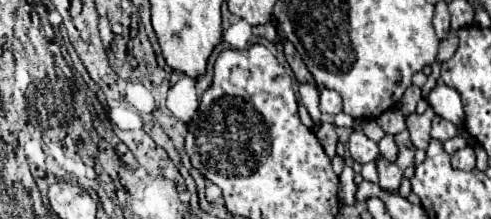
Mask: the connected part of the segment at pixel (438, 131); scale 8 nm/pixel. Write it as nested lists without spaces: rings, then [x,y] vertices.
[[[439,116],[433,118],[433,130],[431,130],[431,136],[433,136],[433,138],[445,142],[445,140],[457,136],[457,134],[459,134],[459,130],[457,130],[457,126],[455,126],[453,122],[443,120],[443,118],[439,118]]]

